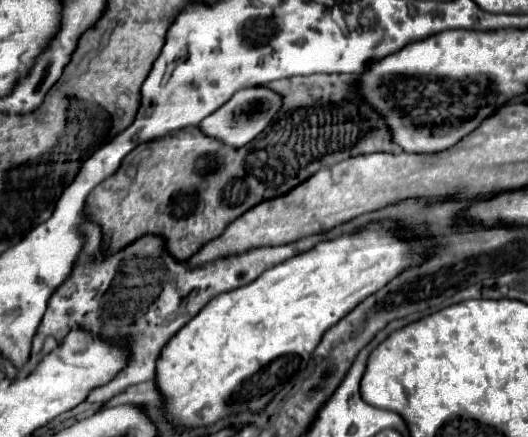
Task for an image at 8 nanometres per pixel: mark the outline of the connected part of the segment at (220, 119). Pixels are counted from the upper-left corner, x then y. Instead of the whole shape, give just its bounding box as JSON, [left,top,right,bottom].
[199,86,281,146]

